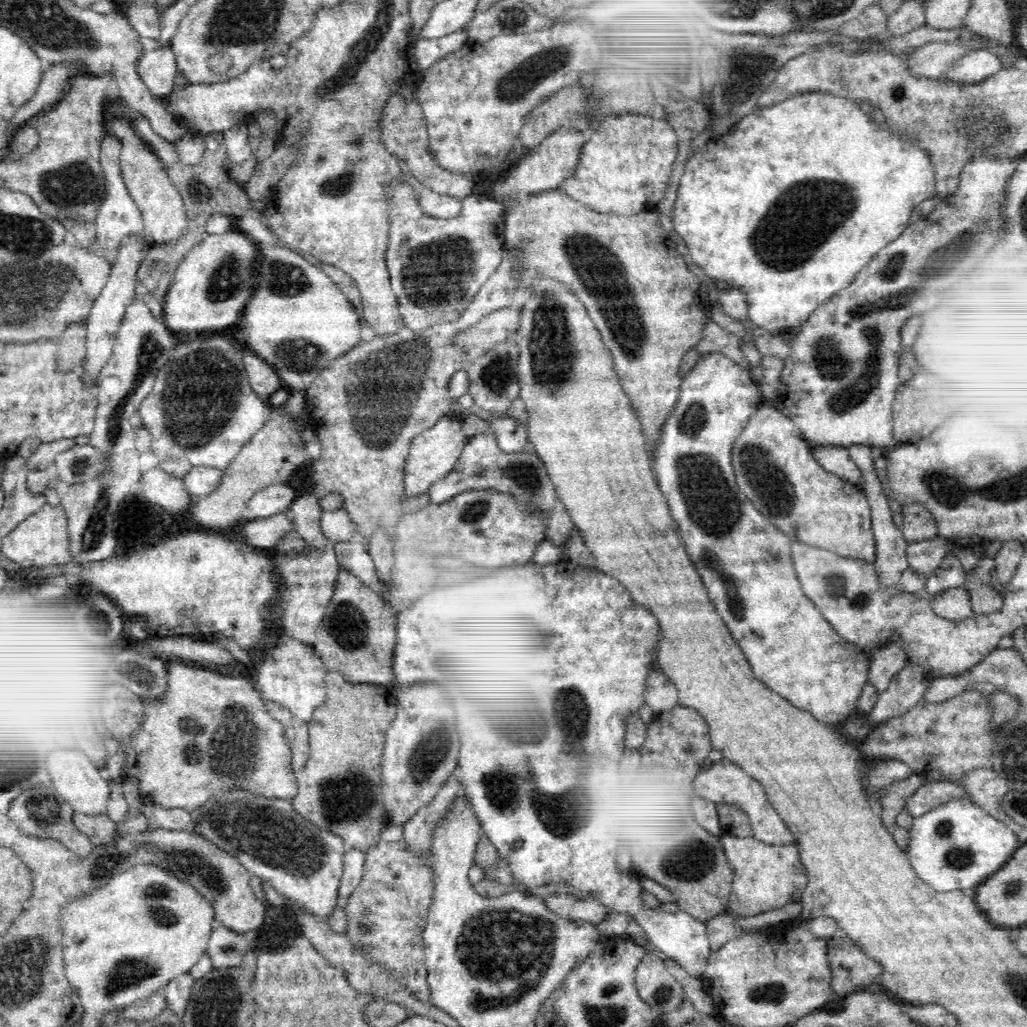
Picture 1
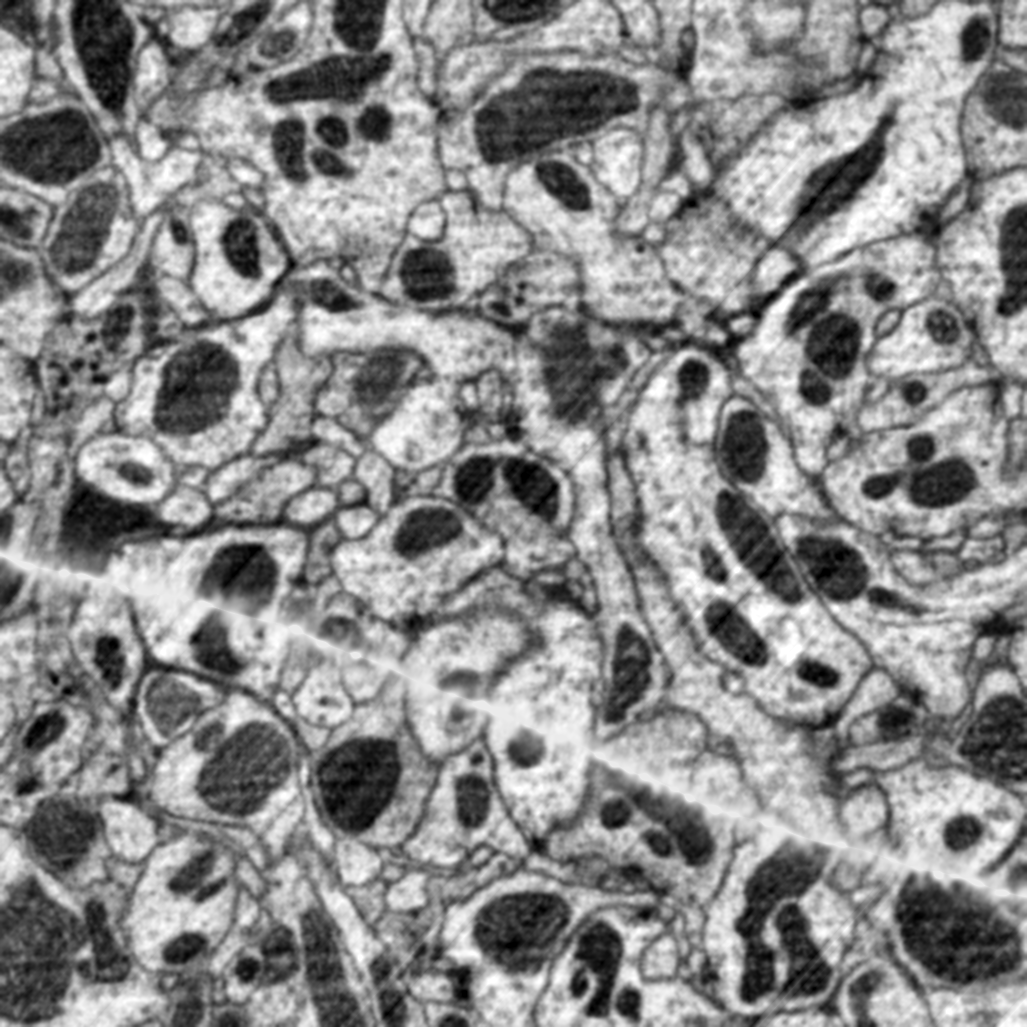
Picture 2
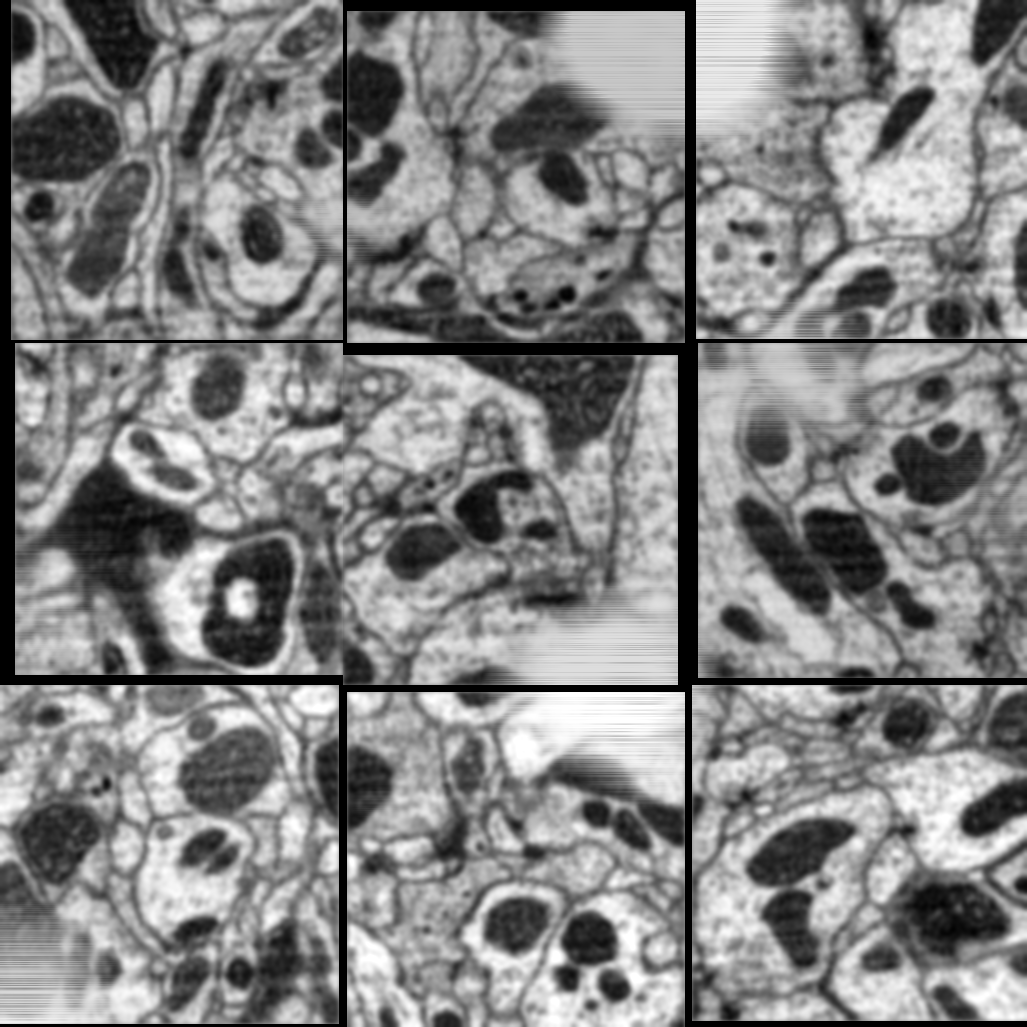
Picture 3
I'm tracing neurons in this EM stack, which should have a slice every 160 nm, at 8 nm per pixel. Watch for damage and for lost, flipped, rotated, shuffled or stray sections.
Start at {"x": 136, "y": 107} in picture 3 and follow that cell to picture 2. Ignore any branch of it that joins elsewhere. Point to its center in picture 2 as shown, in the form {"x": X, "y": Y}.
{"x": 148, "y": 182}

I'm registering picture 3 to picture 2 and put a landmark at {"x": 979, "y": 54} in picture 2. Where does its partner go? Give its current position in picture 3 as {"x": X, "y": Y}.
{"x": 998, "y": 53}

